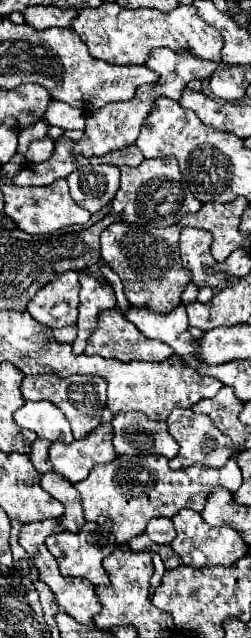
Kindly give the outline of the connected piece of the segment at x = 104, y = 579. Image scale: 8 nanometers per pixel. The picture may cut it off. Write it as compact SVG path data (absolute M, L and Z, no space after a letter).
M86 522L82 526L80 532L60 532L60 534L52 534L50 538L46 538L46 546L50 550L50 554L58 560L60 572L68 578L86 578L90 580L94 586L108 586L108 574L102 566L104 556L112 554L114 550L114 536L110 536L110 532L106 528L100 528L92 522Z

